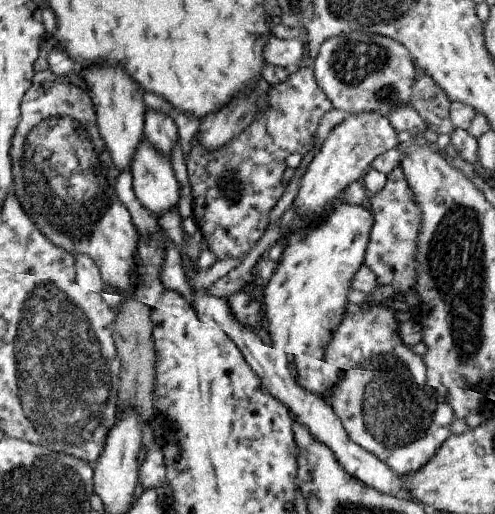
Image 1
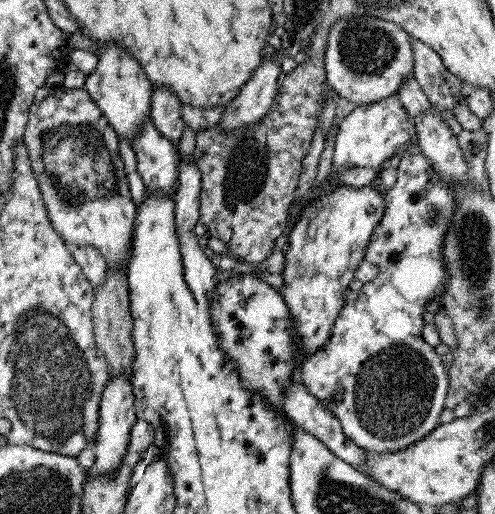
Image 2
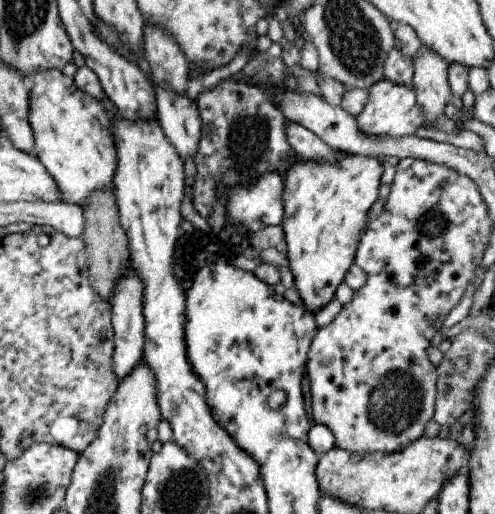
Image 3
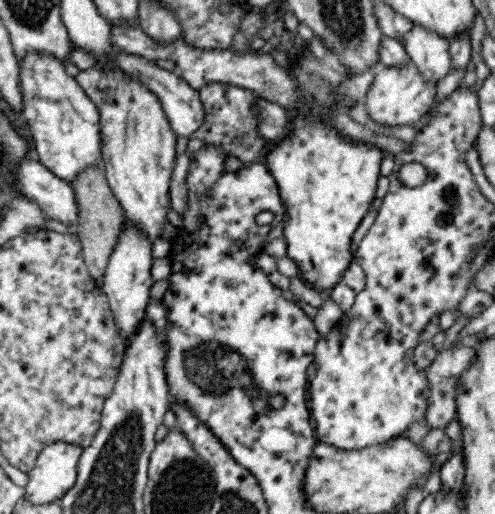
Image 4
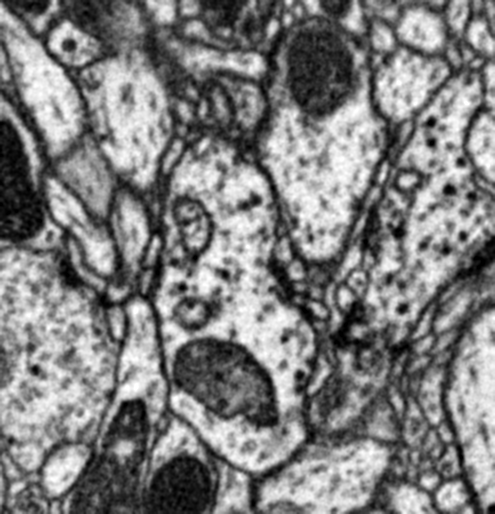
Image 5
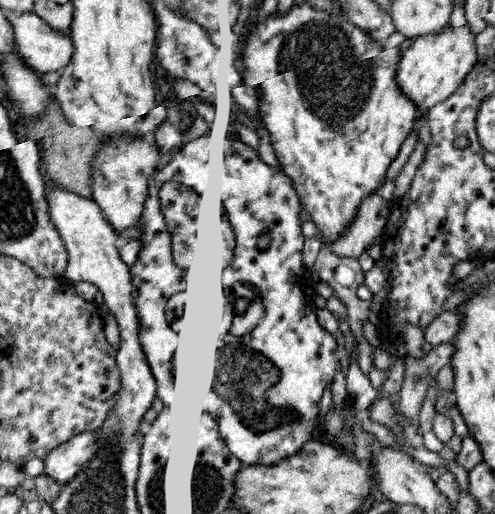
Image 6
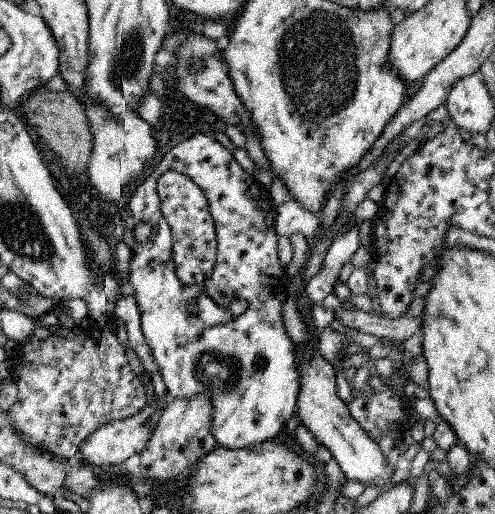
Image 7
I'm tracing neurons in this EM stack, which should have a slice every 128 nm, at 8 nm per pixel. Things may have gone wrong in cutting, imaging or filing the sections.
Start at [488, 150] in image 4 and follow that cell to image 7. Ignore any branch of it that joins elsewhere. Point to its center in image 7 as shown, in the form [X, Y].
[470, 103]

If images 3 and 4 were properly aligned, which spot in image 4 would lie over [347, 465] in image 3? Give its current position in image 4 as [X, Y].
[347, 465]

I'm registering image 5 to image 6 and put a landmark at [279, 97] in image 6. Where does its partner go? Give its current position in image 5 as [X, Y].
[264, 99]

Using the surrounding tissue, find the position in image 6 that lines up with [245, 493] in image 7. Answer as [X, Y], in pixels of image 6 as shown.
[266, 499]

